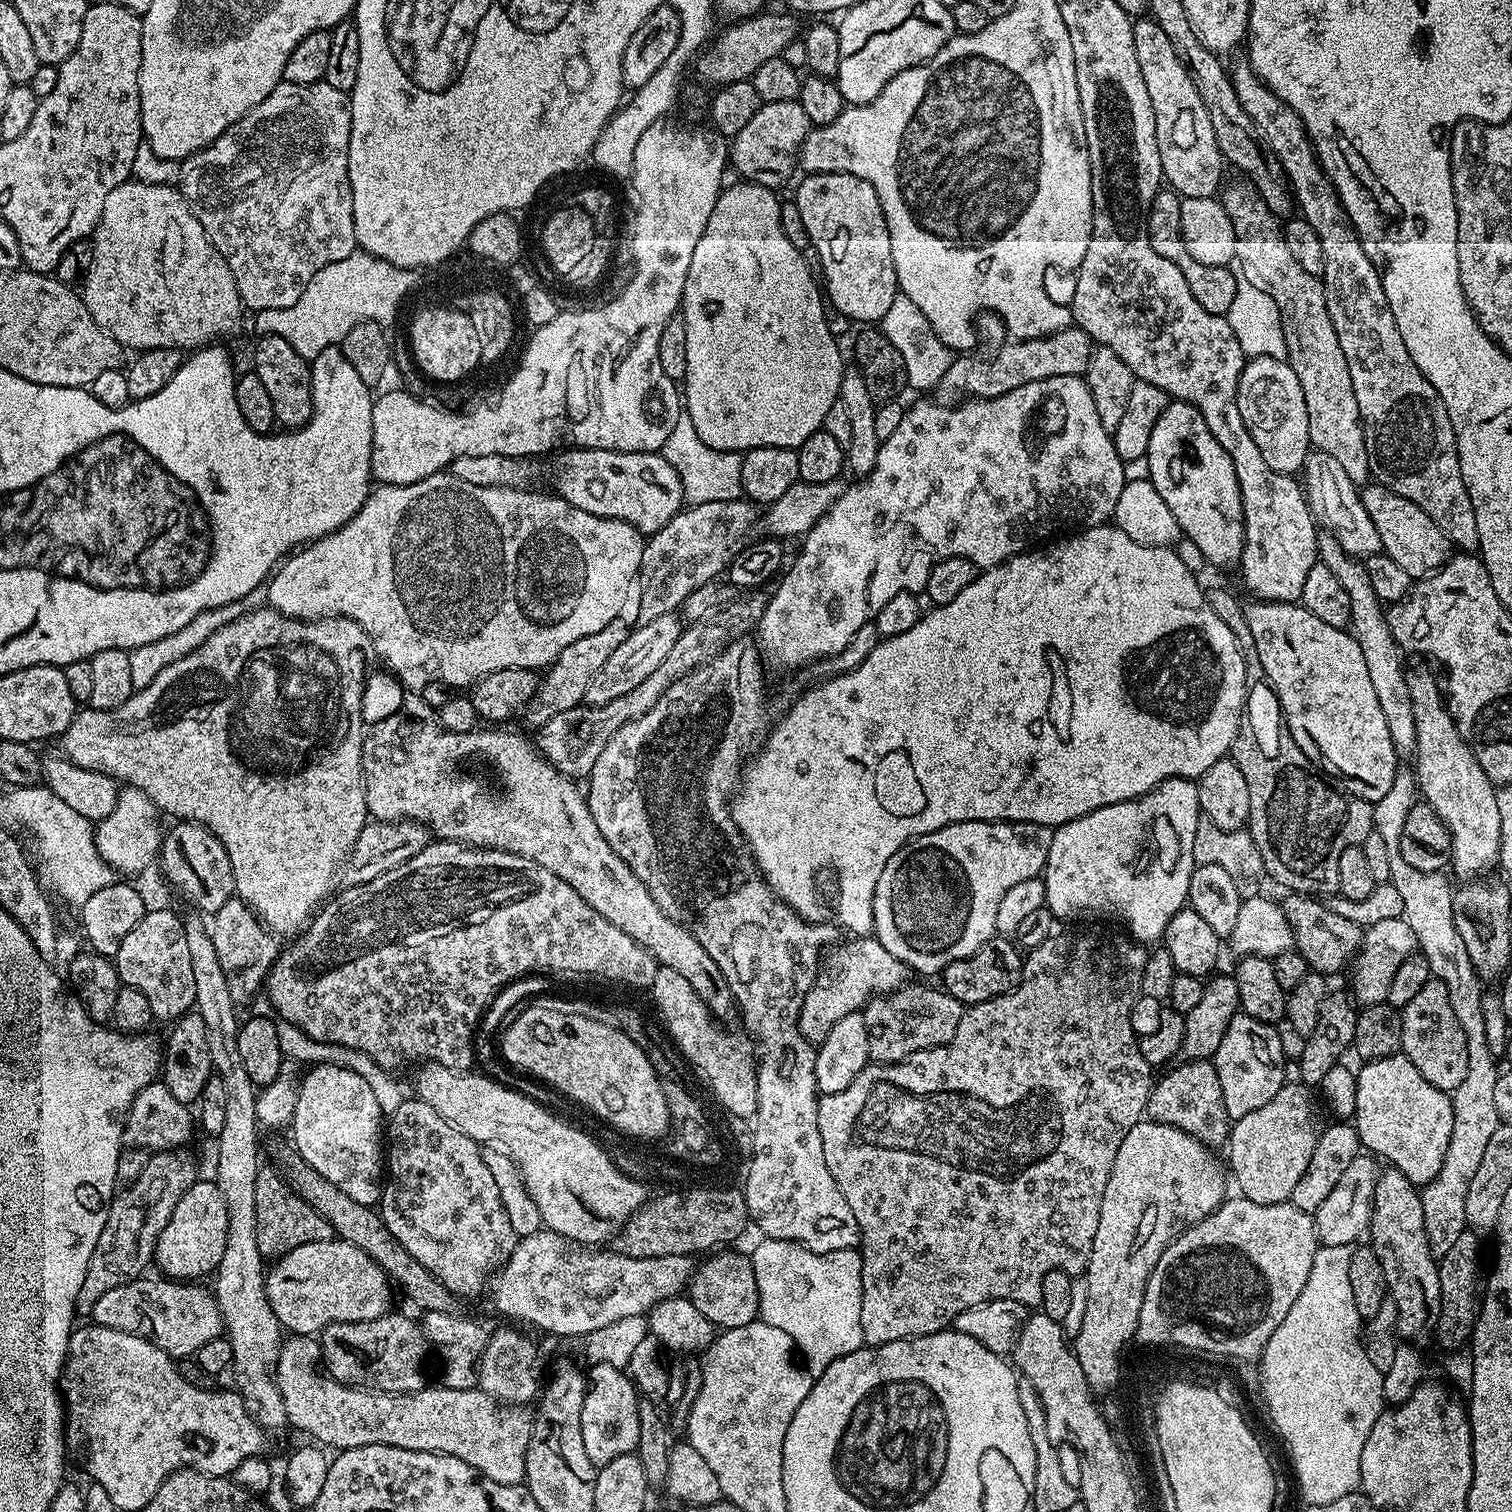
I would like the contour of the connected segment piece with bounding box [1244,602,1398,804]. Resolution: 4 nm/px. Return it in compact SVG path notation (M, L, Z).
M1251 603L1244 604L1244 613L1246 626L1250 626L1250 634L1254 634L1259 671L1264 674L1263 679L1272 687L1274 694L1278 694L1280 708L1284 711L1284 720L1294 742L1298 742L1302 754L1306 754L1306 758L1310 758L1325 777L1338 776L1348 781L1344 788L1349 795L1376 803L1393 786L1398 757L1358 642L1351 631L1329 626L1322 622L1322 618L1314 618L1314 614L1299 603Z

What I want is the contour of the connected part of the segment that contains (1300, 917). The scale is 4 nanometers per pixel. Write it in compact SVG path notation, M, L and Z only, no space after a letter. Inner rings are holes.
M1307 894L1285 896L1288 897L1282 900L1282 907L1286 914L1286 922L1290 922L1292 927L1294 948L1302 954L1302 958L1306 958L1309 969L1328 978L1332 978L1335 972L1340 972L1343 968L1345 971L1350 957L1364 941L1365 929L1350 922L1350 918L1341 918L1339 914L1334 914L1328 908L1327 903Z

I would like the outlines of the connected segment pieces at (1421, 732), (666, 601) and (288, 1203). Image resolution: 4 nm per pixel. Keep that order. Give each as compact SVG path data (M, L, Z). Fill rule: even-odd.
M1412 668L1406 678L1406 686L1410 686L1410 699L1414 705L1414 730L1416 731L1416 751L1414 775L1419 795L1423 803L1432 807L1442 818L1452 836L1451 871L1456 871L1460 878L1476 878L1487 870L1491 864L1497 863L1500 855L1500 839L1502 838L1502 818L1498 818L1497 785L1486 778L1486 770L1478 766L1478 758L1474 758L1472 745L1467 744L1458 734L1458 728L1446 707L1446 696L1442 684L1428 668Z
M747 498L681 508L678 515L662 526L662 530L645 539L638 577L640 605L636 608L635 623L654 622L654 618L662 614L676 612L698 586L717 579L749 539L748 531L755 524L757 527L758 508Z
M261 1166L256 1183L256 1241L261 1256L279 1258L306 1242L333 1239L333 1228L316 1210L296 1193L279 1167ZM277 1168L277 1169L276 1169ZM272 1256L272 1257L271 1257Z

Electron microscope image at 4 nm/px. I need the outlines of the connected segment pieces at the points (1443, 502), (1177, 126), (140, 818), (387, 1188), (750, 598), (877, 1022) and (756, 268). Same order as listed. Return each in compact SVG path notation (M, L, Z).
M1241 62L1233 68L1231 65L1230 75L1234 94L1238 94L1242 110L1250 114L1260 137L1282 162L1299 215L1310 222L1310 226L1314 226L1314 231L1322 242L1322 255L1326 257L1326 270L1322 277L1326 310L1330 310L1330 322L1334 322L1338 346L1342 346L1342 354L1346 354L1346 366L1350 366L1350 382L1354 382L1354 398L1358 398L1358 414L1364 427L1372 480L1377 484L1385 484L1394 494L1410 498L1414 506L1426 510L1426 514L1434 518L1438 530L1442 530L1442 534L1446 534L1446 538L1450 538L1461 553L1475 553L1480 546L1478 518L1474 518L1474 506L1470 502L1470 494L1466 494L1466 482L1462 482L1456 435L1450 422L1450 414L1446 414L1446 406L1438 390L1434 390L1422 370L1418 370L1414 358L1410 358L1410 350L1406 350L1406 342L1402 342L1402 334L1398 334L1398 322L1394 322L1394 314L1390 314L1390 302L1386 302L1384 278L1377 261L1368 257L1371 256L1369 249L1362 246L1362 242L1356 237L1356 229L1348 223L1346 210L1340 205L1336 188L1316 157L1299 114L1257 78L1251 64Z
M1137 19L1132 29L1138 70L1142 70L1142 82L1146 82L1146 94L1150 94L1150 106L1154 106L1158 158L1162 158L1162 170L1167 187L1181 198L1213 198L1221 191L1226 161L1220 152L1218 138L1214 138L1214 126L1210 122L1210 114L1206 114L1206 106L1202 106L1202 97L1198 95L1198 90L1194 90L1194 82L1190 82L1190 74L1186 66L1182 66L1182 58L1174 54L1170 37L1162 30L1162 26L1158 26L1156 20Z
M121 787L114 810L110 810L107 818L95 825L98 854L117 873L140 872L150 867L160 855L162 827L159 819L158 809L152 805L150 798L146 798L146 794L142 794L142 790Z
M406 1098L398 1110L390 1114L386 1124L386 1179L382 1184L380 1203L378 1211L386 1229L394 1234L394 1238L402 1244L409 1254L422 1264L448 1290L457 1298L464 1296L476 1296L480 1291L487 1289L490 1284L490 1277L510 1258L510 1254L516 1248L518 1239L514 1226L510 1226L510 1218L506 1216L506 1206L502 1204L502 1194L498 1194L498 1182L494 1182L494 1174L490 1174L490 1166L486 1166L481 1145L474 1142L474 1138L466 1138L462 1130L458 1130L434 1106L422 1102L419 1098Z
M744 594L707 616L693 619L689 623L692 625L689 628L687 625L681 631L678 642L674 642L666 659L639 686L622 694L622 698L614 698L614 702L584 704L578 708L562 710L562 714L554 714L554 718L550 718L550 722L543 724L535 733L536 747L548 759L550 766L554 766L564 776L577 782L588 778L594 770L594 762L598 762L598 754L602 754L606 742L614 738L617 730L622 730L626 722L634 722L634 718L642 718L642 714L646 714L650 706L654 706L654 702L658 702L658 698L662 698L662 694L666 694L674 682L719 656L733 640L747 637L747 632L749 635L759 624L767 605L767 595Z
M916 984L913 988L908 986L889 996L873 996L864 1005L866 1046L871 1063L896 1064L899 1060L918 1054L918 1050L930 1050L934 1046L948 1044L950 1038L958 1034L958 1022L962 1022L966 1005L949 992L936 988L923 988Z
M739 182L732 188L723 189L710 214L710 222L706 222L706 230L702 230L702 238L698 238L698 246L694 246L694 258L690 260L690 270L686 274L682 301L682 315L686 322L686 374L682 381L682 404L693 419L694 429L702 442L716 451L724 449L743 454L762 446L799 450L802 442L810 438L810 434L821 431L826 410L830 410L830 406L834 406L840 399L840 383L846 362L840 357L840 348L832 337L832 328L828 325L827 318L824 317L826 300L822 295L821 285L817 277L816 280L812 277L815 275L813 269L808 267L805 253L795 248L786 234L782 234L781 201L776 200L776 196L773 189L747 182Z

